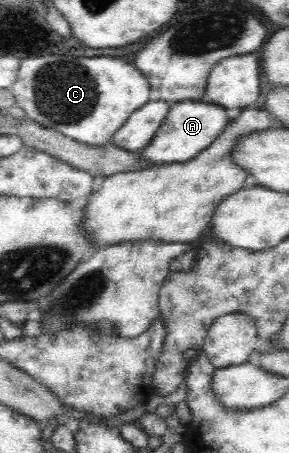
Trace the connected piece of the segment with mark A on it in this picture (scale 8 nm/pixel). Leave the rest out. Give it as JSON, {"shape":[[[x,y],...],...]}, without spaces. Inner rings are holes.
{"shape":[[[202,99],[173,103],[166,121],[157,131],[153,142],[142,150],[142,156],[159,165],[187,162],[203,152],[203,149],[206,149],[232,120],[227,108]]]}

